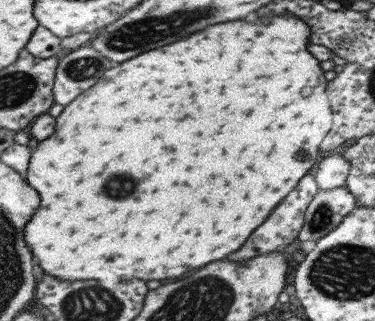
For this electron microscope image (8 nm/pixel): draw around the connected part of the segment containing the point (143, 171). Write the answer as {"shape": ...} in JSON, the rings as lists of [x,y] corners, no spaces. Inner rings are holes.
{"shape":[[[296,16],[256,18],[254,22],[236,20],[208,26],[180,42],[158,50],[148,50],[146,54],[140,54],[114,66],[112,70],[106,70],[104,78],[100,78],[100,82],[96,82],[92,90],[86,90],[84,94],[80,94],[80,98],[76,98],[76,102],[70,102],[68,108],[64,108],[64,112],[56,118],[56,132],[48,140],[40,142],[30,158],[26,180],[40,194],[42,202],[38,208],[40,212],[36,212],[26,224],[24,234],[32,254],[38,256],[38,260],[42,262],[40,268],[50,276],[58,276],[61,281],[104,280],[104,276],[110,276],[110,272],[118,274],[118,270],[126,270],[130,274],[118,276],[120,280],[146,282],[145,280],[178,278],[188,270],[202,268],[212,260],[220,260],[226,254],[240,250],[246,238],[268,218],[268,214],[280,204],[280,200],[286,198],[294,186],[299,185],[298,180],[315,170],[322,157],[321,150],[318,150],[320,142],[333,125],[331,102],[328,102],[326,96],[328,81],[324,78],[320,62],[308,52],[310,33],[308,24],[300,22],[300,18]]]}

